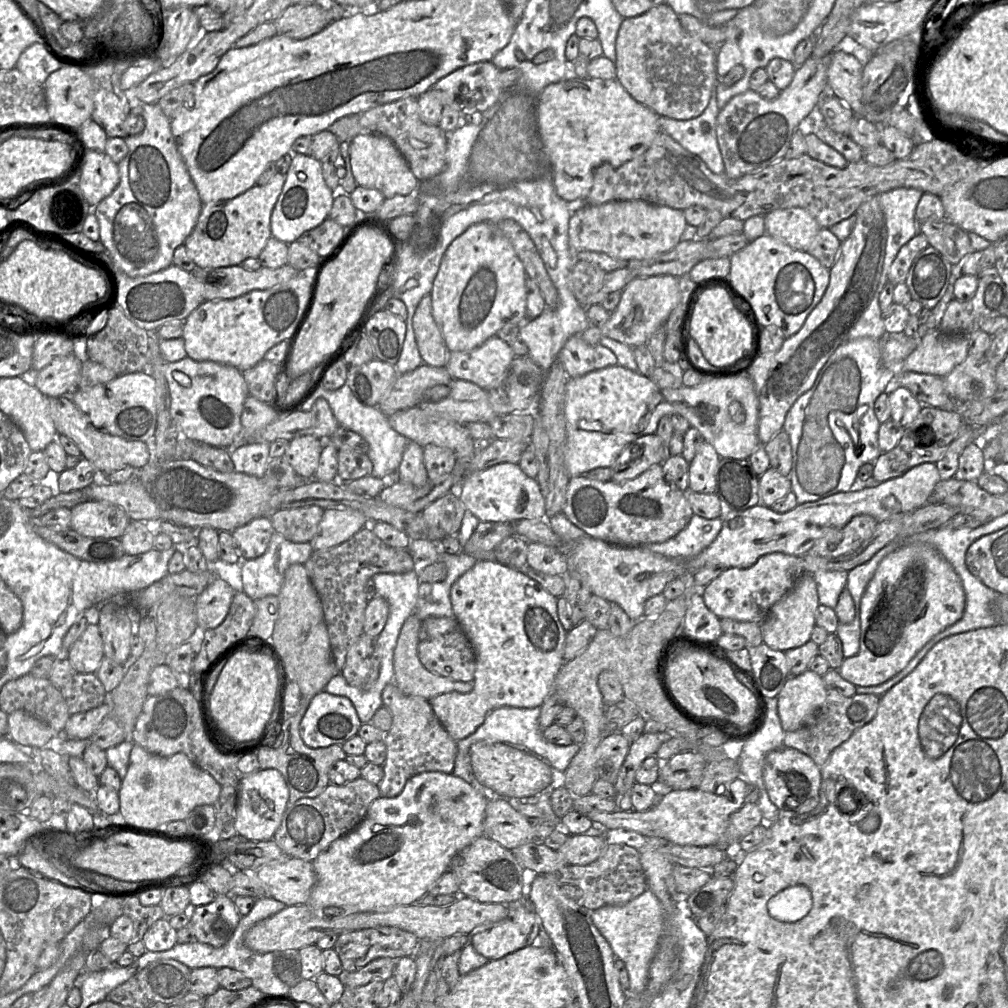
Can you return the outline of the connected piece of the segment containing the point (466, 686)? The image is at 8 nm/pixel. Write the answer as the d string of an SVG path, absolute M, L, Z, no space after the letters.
M412 613L404 622L396 648L394 650L394 680L398 689L406 695L419 696L426 700L450 692L462 694L470 693L474 688L474 681L459 682L436 675L428 671L418 657L419 632L422 622L415 613Z

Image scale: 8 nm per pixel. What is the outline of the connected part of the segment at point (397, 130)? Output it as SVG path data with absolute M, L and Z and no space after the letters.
M405 97L371 108L360 114L360 125L362 132L377 133L390 138L419 181L431 179L445 169L447 134L438 125L422 122L417 97Z

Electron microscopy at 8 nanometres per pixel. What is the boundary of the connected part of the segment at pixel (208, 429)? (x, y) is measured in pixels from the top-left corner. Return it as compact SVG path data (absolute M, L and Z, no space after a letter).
M188 356L165 363L165 378L170 393L170 413L179 424L182 437L217 448L228 448L242 431L241 414L248 387L242 372L213 361L195 361Z

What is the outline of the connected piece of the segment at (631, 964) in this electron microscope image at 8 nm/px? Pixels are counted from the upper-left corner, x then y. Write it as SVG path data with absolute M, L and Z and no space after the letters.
M647 888L642 894L623 905L605 905L593 910L591 917L595 926L609 942L616 958L621 959L626 965L629 974L626 996L641 994L646 988L651 960L665 931L660 901Z

